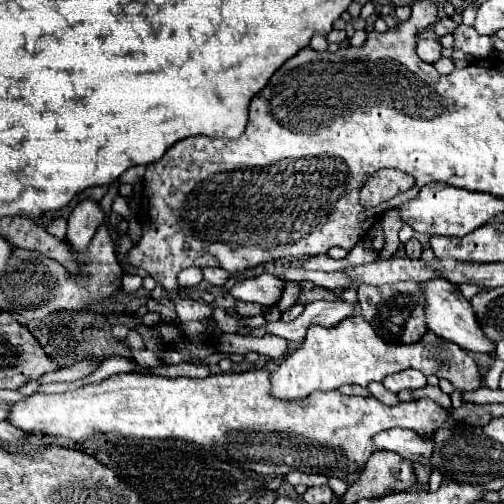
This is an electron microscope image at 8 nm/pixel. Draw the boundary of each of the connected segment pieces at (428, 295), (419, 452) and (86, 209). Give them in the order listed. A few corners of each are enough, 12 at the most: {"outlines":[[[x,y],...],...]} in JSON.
{"outlines":[[[442,277],[422,281],[426,327],[492,353],[470,303]],[[402,427],[374,435],[376,449],[430,465],[432,439]],[[92,199],[68,217],[68,245],[84,253],[104,213]]]}

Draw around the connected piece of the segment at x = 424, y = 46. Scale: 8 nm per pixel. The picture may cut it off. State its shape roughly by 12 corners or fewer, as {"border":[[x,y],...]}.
{"border":[[418,39],[416,53],[426,63],[440,59],[432,39]]}

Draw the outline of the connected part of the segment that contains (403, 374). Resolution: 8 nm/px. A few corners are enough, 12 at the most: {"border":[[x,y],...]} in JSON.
{"border":[[418,369],[398,371],[386,377],[384,387],[392,393],[420,389],[426,377]]}

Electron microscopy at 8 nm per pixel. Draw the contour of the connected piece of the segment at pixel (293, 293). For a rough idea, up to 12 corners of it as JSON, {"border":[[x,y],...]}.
{"border":[[285,285],[277,304],[281,314],[295,304],[301,285]]}

